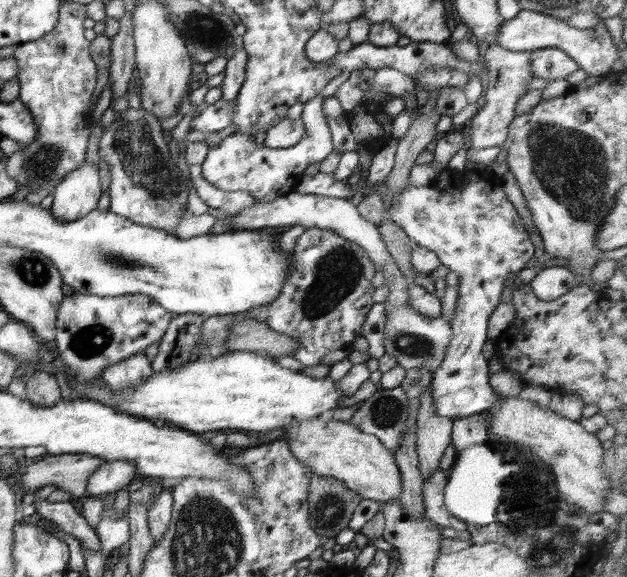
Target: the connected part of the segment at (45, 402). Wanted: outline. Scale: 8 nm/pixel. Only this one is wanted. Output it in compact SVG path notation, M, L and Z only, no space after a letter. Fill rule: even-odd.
M35 370L26 379L28 401L38 407L53 407L62 400L60 386L54 374Z

